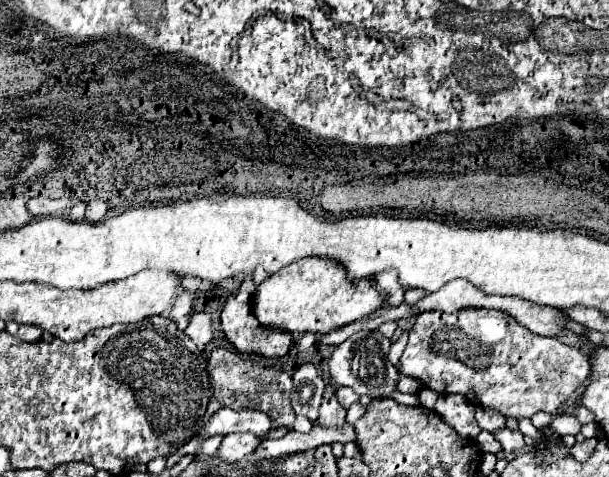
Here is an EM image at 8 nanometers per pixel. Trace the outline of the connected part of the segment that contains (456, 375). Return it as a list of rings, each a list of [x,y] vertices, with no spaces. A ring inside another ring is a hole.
[[[458,309],[454,313],[422,311],[408,333],[408,345],[400,357],[402,375],[416,377],[436,393],[460,393],[470,403],[496,409],[504,417],[528,419],[534,413],[556,413],[590,375],[590,359],[580,349],[568,347],[552,337],[532,333],[512,315],[496,309]]]

